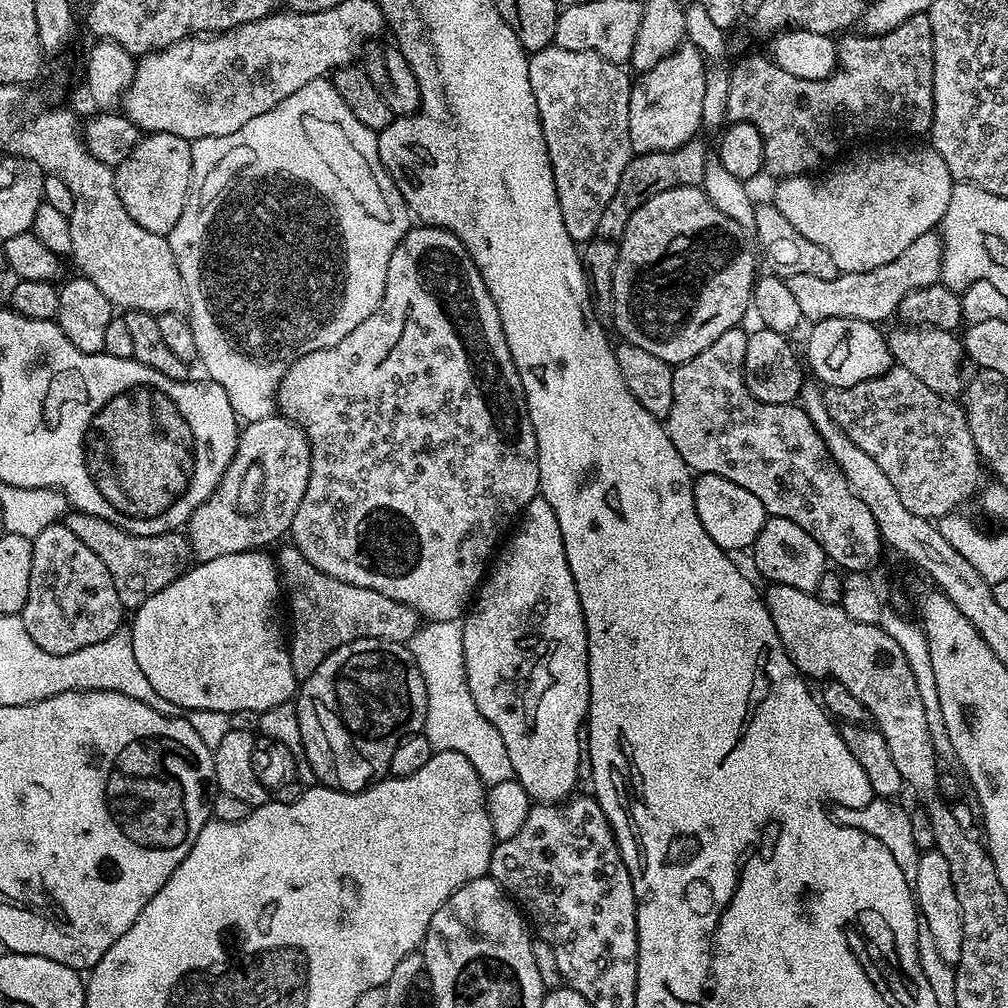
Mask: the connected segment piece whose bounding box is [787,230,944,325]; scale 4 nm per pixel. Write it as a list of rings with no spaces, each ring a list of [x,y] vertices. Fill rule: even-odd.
[[[933,230],[914,238],[894,262],[886,266],[874,266],[874,270],[861,272],[841,272],[834,278],[813,278],[810,274],[794,274],[787,277],[790,290],[802,310],[804,320],[815,322],[826,318],[858,318],[862,322],[879,325],[880,320],[888,320],[897,315],[902,298],[910,290],[922,286],[941,283],[940,255],[944,253],[944,241],[939,231]]]

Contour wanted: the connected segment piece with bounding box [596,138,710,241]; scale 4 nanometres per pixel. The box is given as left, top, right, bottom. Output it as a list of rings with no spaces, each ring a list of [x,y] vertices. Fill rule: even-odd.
[[[697,138],[686,142],[681,148],[662,150],[661,152],[642,152],[633,155],[632,160],[622,170],[622,178],[618,182],[618,190],[614,190],[614,198],[606,202],[606,210],[602,210],[602,218],[598,221],[596,236],[601,240],[619,241],[626,230],[626,222],[630,222],[630,214],[642,206],[654,194],[671,188],[703,185],[704,171],[710,159],[710,153],[704,149],[703,139]]]

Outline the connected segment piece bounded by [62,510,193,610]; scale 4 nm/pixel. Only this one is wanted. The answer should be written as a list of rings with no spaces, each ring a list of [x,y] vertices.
[[[69,511],[63,517],[62,523],[70,530],[70,534],[77,536],[110,570],[110,578],[114,578],[114,590],[118,590],[118,598],[125,609],[135,610],[146,602],[158,590],[170,586],[170,582],[181,579],[189,571],[188,560],[193,559],[192,546],[183,531],[163,532],[157,536],[139,536],[130,534],[114,522],[106,522],[106,518],[98,518],[94,514]]]

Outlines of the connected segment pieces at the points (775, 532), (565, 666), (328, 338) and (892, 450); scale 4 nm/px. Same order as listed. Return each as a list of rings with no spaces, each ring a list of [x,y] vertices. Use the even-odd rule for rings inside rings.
[[[768,516],[765,519],[758,538],[750,549],[756,568],[765,576],[765,581],[782,586],[794,586],[794,590],[815,593],[818,582],[822,582],[822,574],[826,571],[826,557],[822,546],[802,530],[802,526],[794,526],[790,518]]]
[[[537,494],[520,513],[515,528],[495,553],[474,607],[462,620],[466,686],[474,694],[480,715],[486,716],[494,730],[502,734],[511,775],[526,790],[529,800],[558,804],[577,791],[580,764],[582,768],[582,729],[590,702],[588,627],[574,586],[574,574],[570,574],[570,562],[566,562],[558,514],[554,514],[550,502]]]
[[[325,78],[306,82],[302,90],[294,90],[290,98],[282,98],[282,102],[266,110],[266,114],[250,118],[250,122],[246,122],[246,126],[238,126],[234,134],[191,141],[192,173],[184,207],[185,216],[178,218],[178,226],[174,226],[170,243],[186,286],[186,315],[194,330],[194,342],[198,342],[199,363],[204,363],[208,371],[207,379],[226,390],[226,398],[230,398],[230,406],[234,406],[241,421],[258,422],[258,418],[273,415],[276,392],[280,388],[280,376],[274,375],[274,368],[278,368],[276,360],[284,360],[284,352],[297,352],[299,356],[305,356],[314,348],[329,348],[342,342],[342,338],[346,338],[358,322],[366,322],[366,318],[374,314],[376,301],[382,298],[386,266],[390,266],[390,254],[396,249],[396,244],[402,242],[408,232],[410,213],[398,186],[378,158],[376,137],[377,133],[354,118],[350,106],[346,106],[338,90],[334,90],[331,79]],[[292,312],[300,312],[300,320],[292,320]]]
[[[893,366],[881,376],[858,382],[854,386],[825,387],[824,401],[826,410],[830,410],[830,418],[834,418],[846,438],[850,438],[854,446],[866,450],[866,454],[870,454],[870,458],[878,462],[878,467],[885,472],[886,478],[890,478],[894,490],[898,490],[898,498],[902,498],[906,510],[936,522],[941,517],[955,513],[963,500],[977,495],[981,487],[982,459],[979,450],[975,448],[965,409],[955,399],[934,394],[934,390],[930,390],[926,382],[914,378],[910,370]]]

